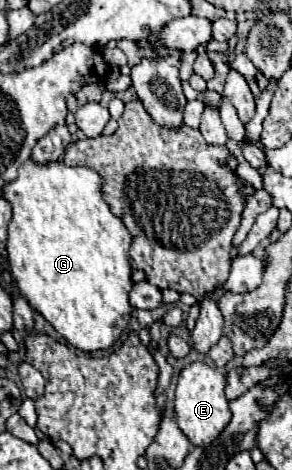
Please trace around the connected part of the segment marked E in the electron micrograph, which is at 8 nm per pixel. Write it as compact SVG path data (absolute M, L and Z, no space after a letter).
M193 362L187 366L177 382L175 390L175 414L177 414L177 426L183 430L183 434L195 444L195 446L207 446L211 444L223 428L231 420L229 402L225 398L225 372L217 366L211 366L207 362Z

